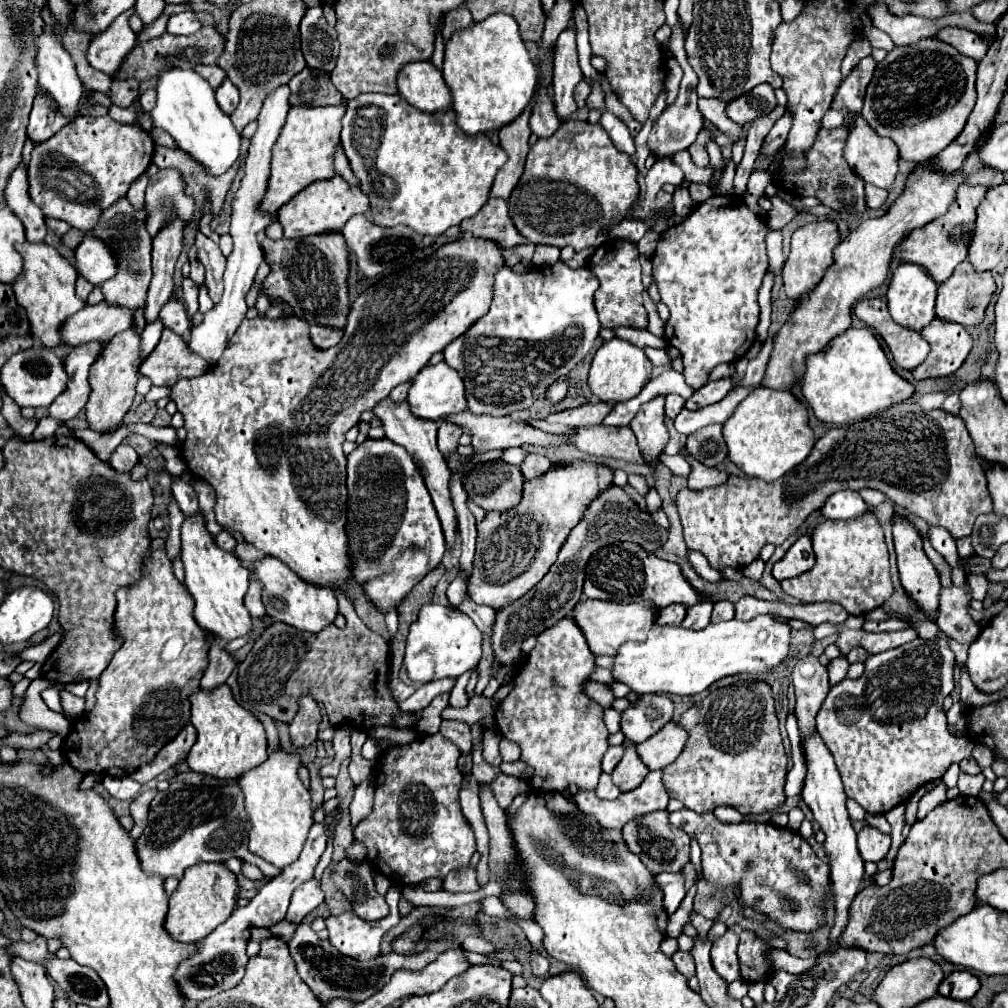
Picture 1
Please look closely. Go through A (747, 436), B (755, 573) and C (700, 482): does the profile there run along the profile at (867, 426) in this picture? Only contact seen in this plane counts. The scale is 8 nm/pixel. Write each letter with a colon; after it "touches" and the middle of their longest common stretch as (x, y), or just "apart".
A: touches (786, 472)
B: touches (749, 563)
C: touches (709, 487)

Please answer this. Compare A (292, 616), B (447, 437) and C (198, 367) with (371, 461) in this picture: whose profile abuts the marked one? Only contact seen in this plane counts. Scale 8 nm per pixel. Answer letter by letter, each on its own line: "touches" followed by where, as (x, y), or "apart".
A: apart
B: apart
C: apart

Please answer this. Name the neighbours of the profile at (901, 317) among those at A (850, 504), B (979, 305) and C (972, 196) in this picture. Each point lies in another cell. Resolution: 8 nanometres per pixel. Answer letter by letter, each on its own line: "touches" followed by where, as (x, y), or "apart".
A: apart
B: touches (935, 300)
C: touches (920, 266)

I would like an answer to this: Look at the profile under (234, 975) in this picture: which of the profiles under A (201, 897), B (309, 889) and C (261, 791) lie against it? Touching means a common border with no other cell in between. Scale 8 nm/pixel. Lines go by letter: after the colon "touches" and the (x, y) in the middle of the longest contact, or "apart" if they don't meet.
A: touches (217, 926)
B: touches (291, 895)
C: touches (301, 849)

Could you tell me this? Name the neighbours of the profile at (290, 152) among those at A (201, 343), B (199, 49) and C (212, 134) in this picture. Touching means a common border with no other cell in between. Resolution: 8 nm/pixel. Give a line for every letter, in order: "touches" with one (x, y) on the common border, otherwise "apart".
A: touches (270, 166)
B: apart
C: apart

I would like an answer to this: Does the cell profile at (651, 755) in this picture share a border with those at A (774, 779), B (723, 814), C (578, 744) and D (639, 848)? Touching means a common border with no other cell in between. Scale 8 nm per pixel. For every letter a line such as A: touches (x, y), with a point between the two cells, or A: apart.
A: touches (683, 747)
B: apart
C: apart
D: apart

